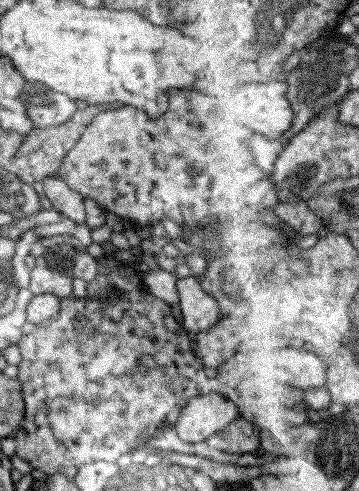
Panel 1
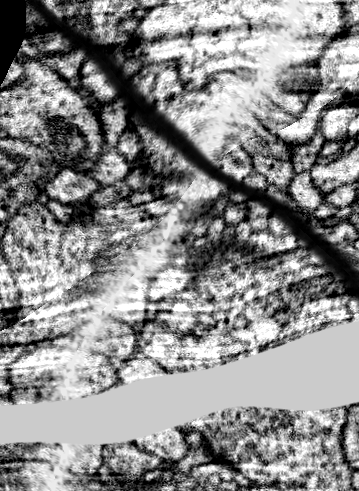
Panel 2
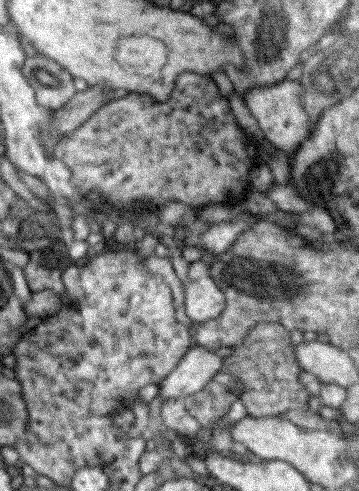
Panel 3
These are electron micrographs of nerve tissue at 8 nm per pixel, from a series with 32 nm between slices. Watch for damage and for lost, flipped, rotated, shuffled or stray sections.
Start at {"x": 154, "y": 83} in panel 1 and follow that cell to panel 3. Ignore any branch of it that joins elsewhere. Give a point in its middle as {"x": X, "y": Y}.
{"x": 116, "y": 43}

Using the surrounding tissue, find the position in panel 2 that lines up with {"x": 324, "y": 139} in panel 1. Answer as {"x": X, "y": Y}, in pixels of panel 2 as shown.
{"x": 45, "y": 101}

